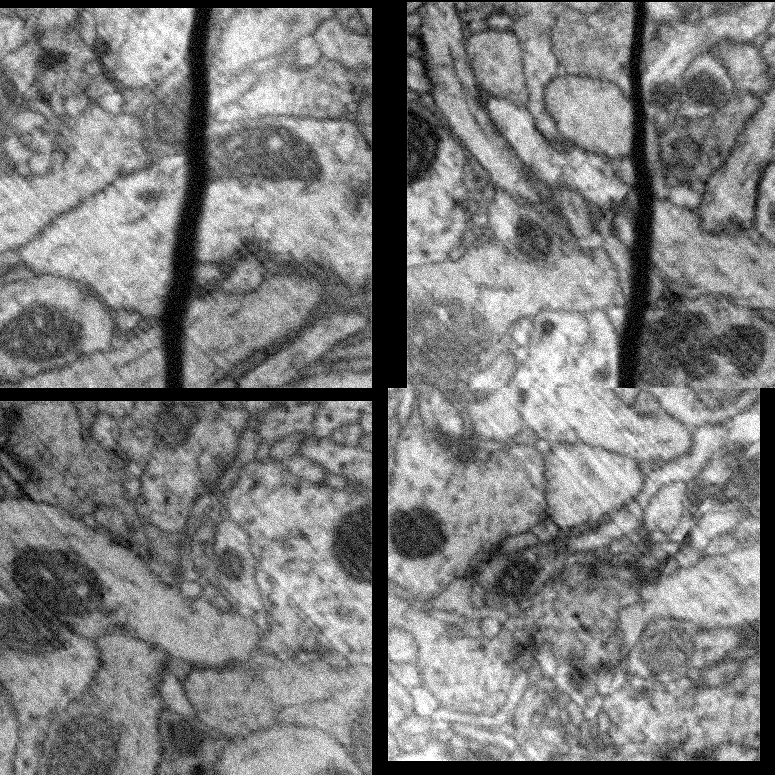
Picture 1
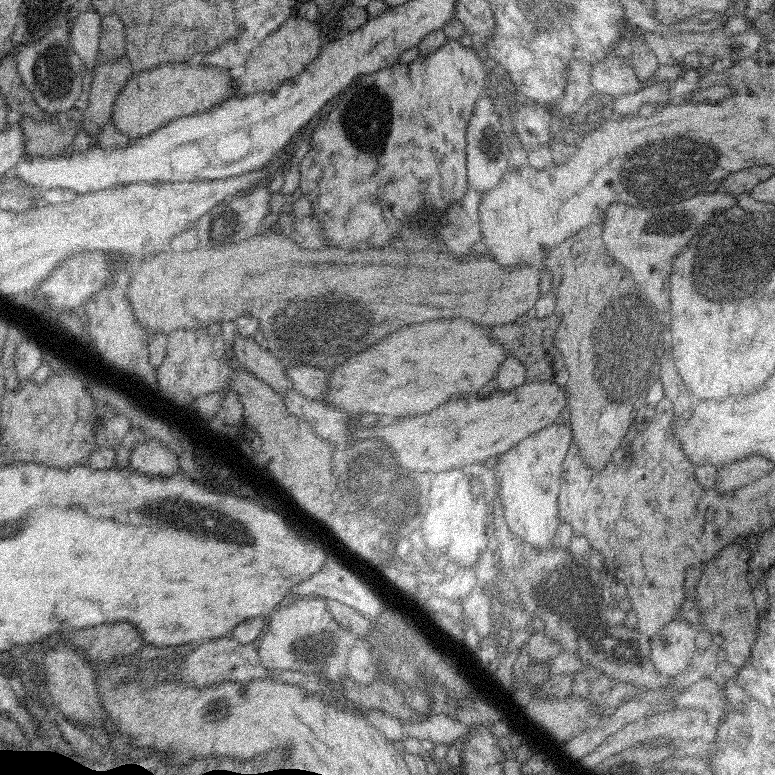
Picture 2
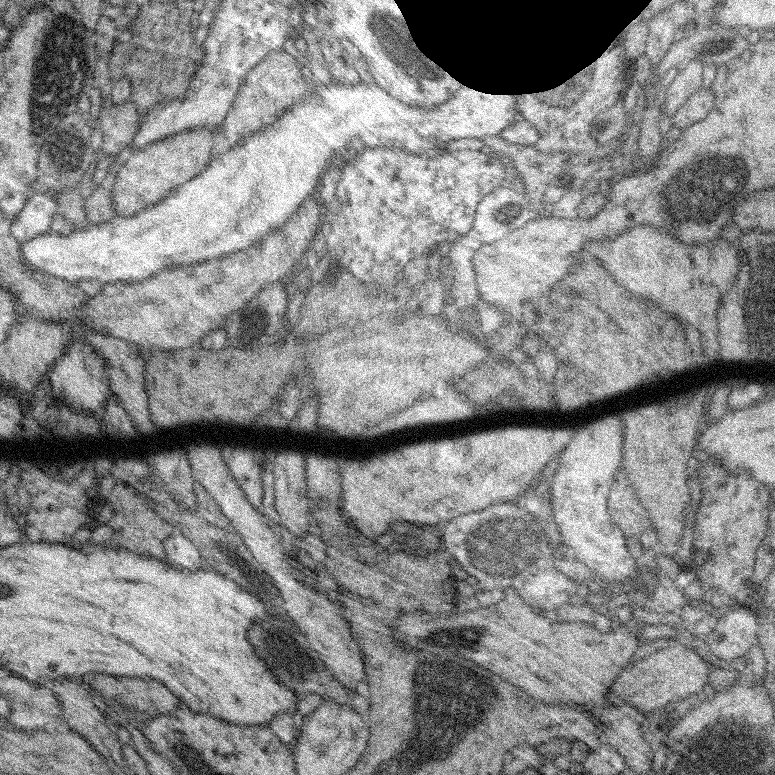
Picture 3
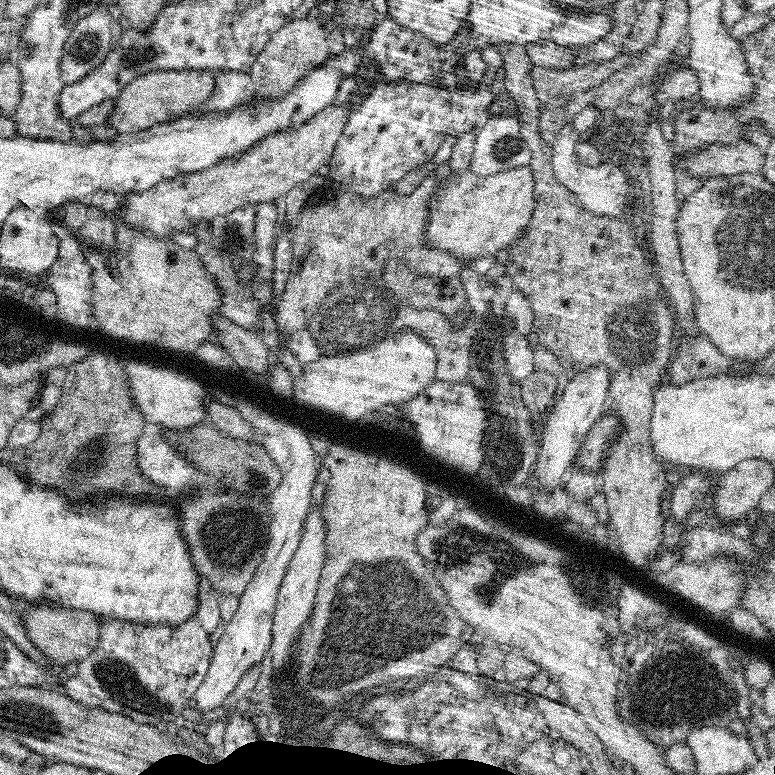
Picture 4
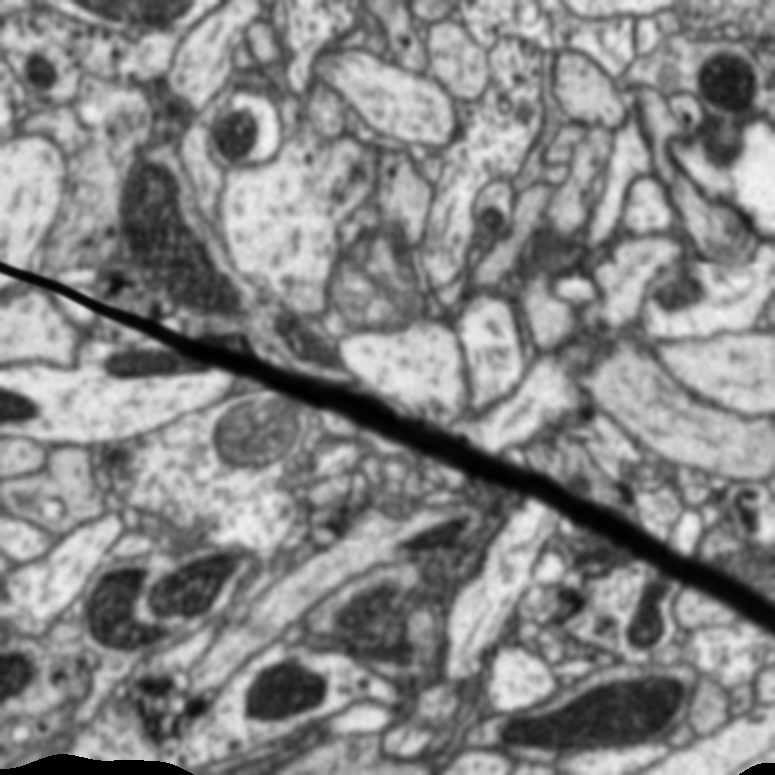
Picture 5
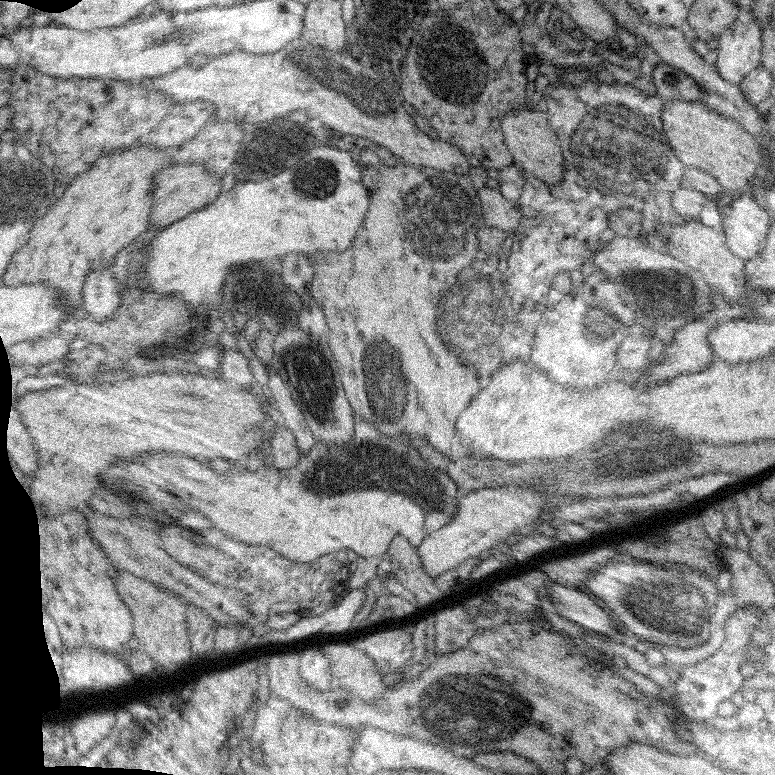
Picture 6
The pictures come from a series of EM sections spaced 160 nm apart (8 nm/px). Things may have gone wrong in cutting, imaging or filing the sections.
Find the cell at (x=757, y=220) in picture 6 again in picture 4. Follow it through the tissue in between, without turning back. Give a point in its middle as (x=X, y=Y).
(x=25, y=241)

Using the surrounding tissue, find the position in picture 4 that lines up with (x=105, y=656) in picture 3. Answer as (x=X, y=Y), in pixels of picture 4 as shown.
(x=50, y=594)

